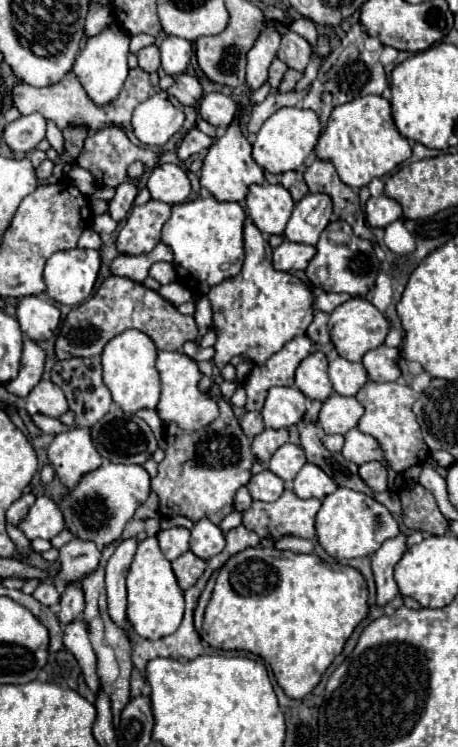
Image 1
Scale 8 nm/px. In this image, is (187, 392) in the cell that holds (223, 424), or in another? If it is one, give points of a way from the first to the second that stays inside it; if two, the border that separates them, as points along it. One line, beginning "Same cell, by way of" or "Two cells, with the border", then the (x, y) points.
Two cells, with the border (165, 424), (174, 422), (181, 428), (199, 431), (201, 428), (204, 428), (204, 425), (210, 424), (219, 416), (215, 396)

